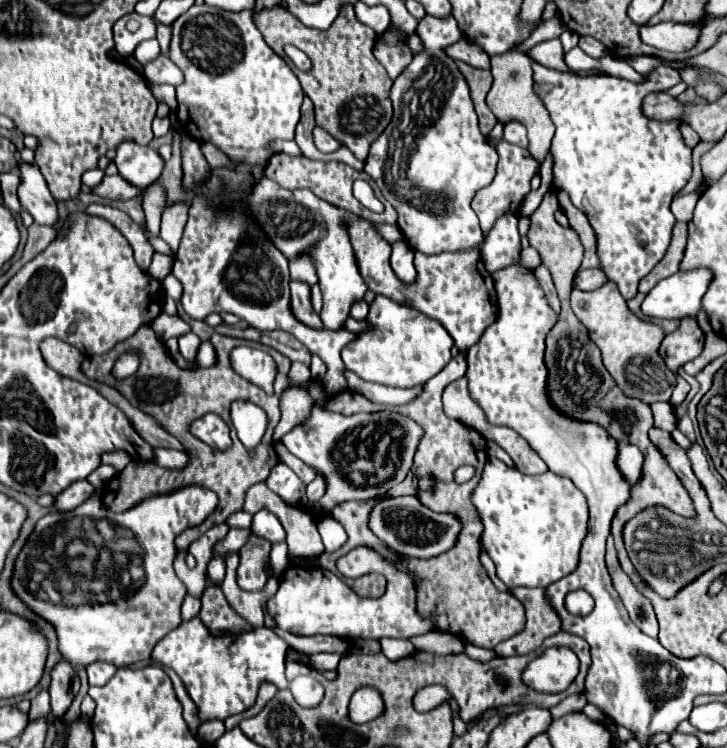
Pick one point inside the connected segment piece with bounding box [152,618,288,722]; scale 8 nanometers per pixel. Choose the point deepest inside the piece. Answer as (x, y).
(222, 675)

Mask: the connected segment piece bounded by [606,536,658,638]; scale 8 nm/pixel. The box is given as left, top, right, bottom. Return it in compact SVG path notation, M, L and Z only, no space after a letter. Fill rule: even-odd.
M612 536L606 542L606 566L608 566L608 572L612 576L612 584L618 592L618 596L620 596L620 600L628 608L628 614L630 614L632 622L642 632L646 632L648 636L658 638L658 620L656 620L656 614L652 610L652 604L636 590L632 580L622 572L622 568L618 564L618 558L616 558Z

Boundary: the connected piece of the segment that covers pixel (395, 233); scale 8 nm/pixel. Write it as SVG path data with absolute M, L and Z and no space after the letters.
M374 224L374 226L376 226L376 230L378 230L378 234L380 234L388 244L402 240L402 234L400 234L400 230L398 230L396 226L390 226L390 224Z

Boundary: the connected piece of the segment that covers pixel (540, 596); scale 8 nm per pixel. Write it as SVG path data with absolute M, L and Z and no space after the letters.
M514 588L514 596L526 608L526 628L500 642L494 652L498 656L518 656L540 648L544 638L560 632L560 616L546 600L546 588Z

